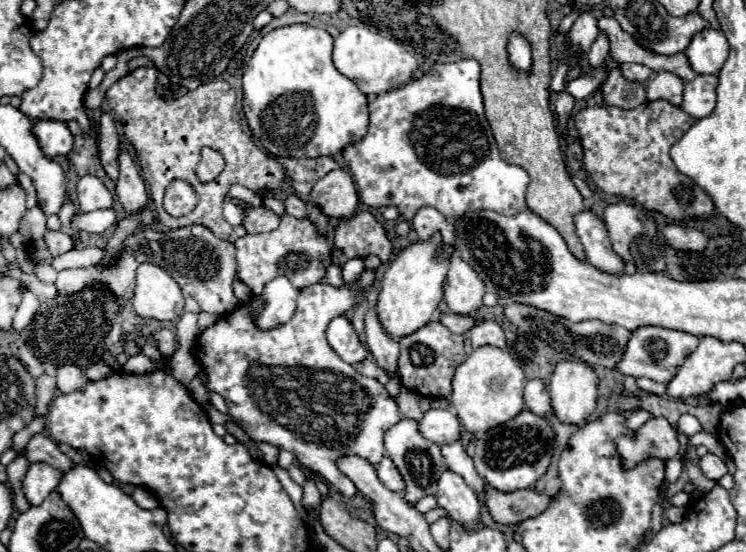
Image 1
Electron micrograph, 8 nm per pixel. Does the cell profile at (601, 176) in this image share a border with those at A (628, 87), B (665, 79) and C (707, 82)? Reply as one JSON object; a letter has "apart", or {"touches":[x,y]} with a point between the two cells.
{"A":{"touches":[621,107]},"B":{"touches":[666,101]},"C":{"touches":[686,112]}}

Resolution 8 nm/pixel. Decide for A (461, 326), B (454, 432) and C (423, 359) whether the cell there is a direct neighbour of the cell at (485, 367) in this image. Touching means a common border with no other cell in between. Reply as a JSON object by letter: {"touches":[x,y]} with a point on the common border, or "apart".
{"A":"apart","B":{"touches":[457,418]},"C":{"touches":[454,374]}}

